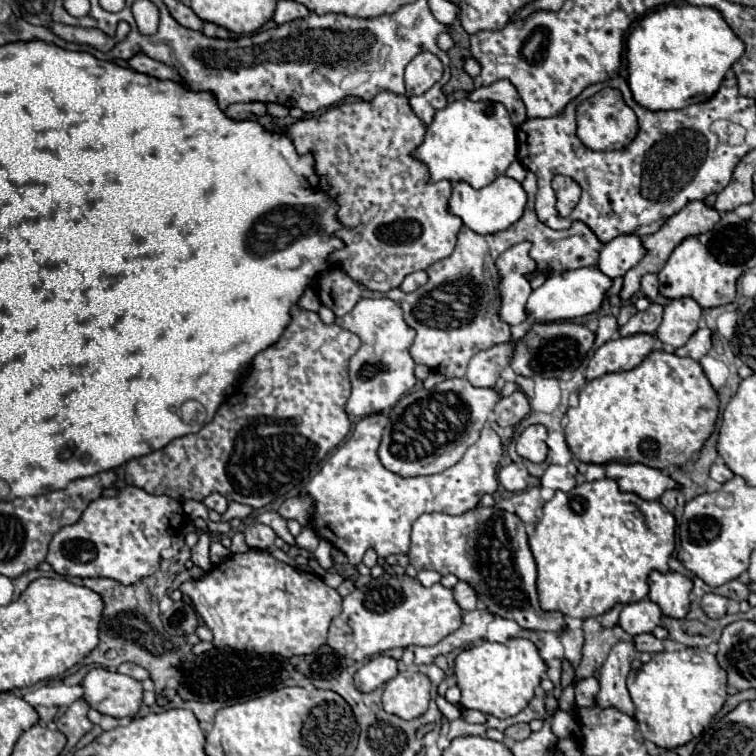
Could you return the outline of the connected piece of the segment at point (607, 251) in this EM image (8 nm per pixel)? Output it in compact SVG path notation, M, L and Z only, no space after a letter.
M619 235L603 245L597 259L597 269L605 273L607 277L623 277L631 267L635 267L641 257L645 255L645 249L641 245L641 239L635 235Z

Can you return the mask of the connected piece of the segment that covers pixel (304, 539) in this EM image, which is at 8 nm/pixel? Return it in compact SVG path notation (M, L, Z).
M303 529L303 531L295 537L295 543L297 543L297 547L301 547L301 549L315 551L315 549L317 549L317 543L319 543L319 537L317 537L317 533L311 531L311 529Z

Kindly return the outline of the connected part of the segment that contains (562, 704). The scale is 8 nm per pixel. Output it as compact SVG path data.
M573 679L573 683L563 689L563 695L559 699L559 709L575 711L575 685L577 685L577 679Z

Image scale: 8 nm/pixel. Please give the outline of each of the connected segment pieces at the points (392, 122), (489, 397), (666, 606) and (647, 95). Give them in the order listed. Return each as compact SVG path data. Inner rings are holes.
M381 91L371 101L341 103L317 117L301 119L289 127L275 127L273 131L279 135L287 135L299 155L313 155L315 173L319 175L319 187L339 205L337 219L341 223L341 229L337 229L333 237L339 237L345 247L329 255L331 267L339 267L345 275L371 291L385 293L393 287L399 287L407 273L427 269L431 263L453 253L457 233L463 223L447 209L451 183L429 183L427 165L413 155L413 151L423 143L427 127L413 113L407 97L391 91ZM375 267L387 275L383 283L373 281Z
M445 379L429 391L417 389L403 395L389 411L389 425L377 451L383 467L399 477L435 475L449 469L479 439L499 399L499 391L473 387L467 379Z
M653 571L647 579L649 599L659 605L665 617L683 619L689 613L691 605L691 579L685 579L681 573L659 573Z
M687 3L667 5L659 11L647 13L627 37L627 83L633 99L649 111L683 109L687 105L707 101L711 97L731 65L743 55L745 45L725 23L721 13L713 7L693 7Z

